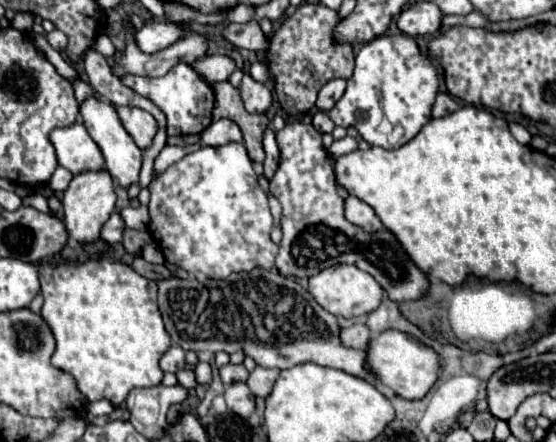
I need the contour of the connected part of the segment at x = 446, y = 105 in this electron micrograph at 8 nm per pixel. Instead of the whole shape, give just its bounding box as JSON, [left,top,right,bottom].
[432,93,458,117]

